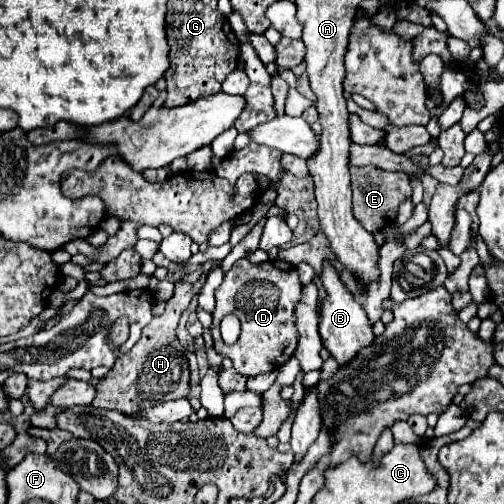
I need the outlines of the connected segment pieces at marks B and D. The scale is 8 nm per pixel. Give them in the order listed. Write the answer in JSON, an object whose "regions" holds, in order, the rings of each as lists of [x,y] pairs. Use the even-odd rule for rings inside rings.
{"regions":[[[[330,261],[322,263],[322,271],[318,275],[322,289],[324,289],[324,299],[318,303],[318,311],[320,311],[320,337],[324,347],[330,351],[332,357],[336,357],[336,361],[340,365],[344,365],[342,361],[352,359],[360,347],[370,345],[374,341],[374,333],[372,333],[372,325],[368,321],[368,315],[364,311],[364,307],[358,305],[354,293],[350,293],[350,289],[346,289],[346,285],[342,283],[342,279],[336,275],[338,271],[334,269],[334,265]]],[[[248,259],[236,261],[234,267],[224,275],[222,285],[216,289],[216,309],[212,315],[214,349],[220,355],[230,357],[234,369],[246,377],[280,369],[292,357],[298,343],[294,307],[296,301],[300,301],[300,291],[302,285],[298,281],[298,271],[294,265],[288,265],[286,261],[266,261],[260,265],[254,265]],[[228,313],[234,313],[240,319],[242,333],[234,345],[222,347],[220,321]]]]}

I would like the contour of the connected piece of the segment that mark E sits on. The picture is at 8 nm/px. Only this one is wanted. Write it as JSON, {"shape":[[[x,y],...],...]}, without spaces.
{"shape":[[[350,167],[352,175],[352,203],[354,203],[354,217],[360,221],[360,225],[376,233],[388,225],[394,223],[398,205],[412,195],[412,187],[408,181],[408,175],[402,171],[384,171],[378,167]]]}

